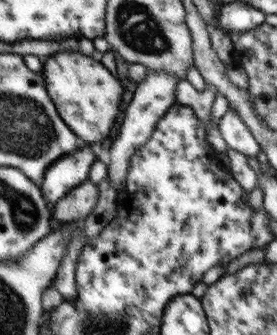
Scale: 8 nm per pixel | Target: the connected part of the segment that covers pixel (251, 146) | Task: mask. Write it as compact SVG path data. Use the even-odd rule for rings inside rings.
M231 107L218 124L220 134L230 149L247 157L256 156L261 151L250 129L246 127L245 121L234 108Z

